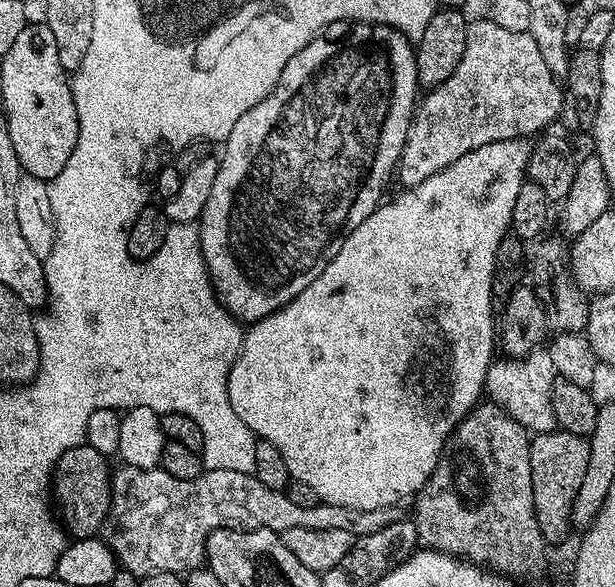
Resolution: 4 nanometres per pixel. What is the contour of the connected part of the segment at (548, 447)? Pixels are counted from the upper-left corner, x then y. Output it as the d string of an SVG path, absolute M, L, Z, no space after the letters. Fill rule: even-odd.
M554 430L538 432L530 439L531 494L535 494L535 518L539 518L539 530L546 545L557 544L571 529L575 498L583 478L587 478L587 466L591 462L589 441L579 434Z

